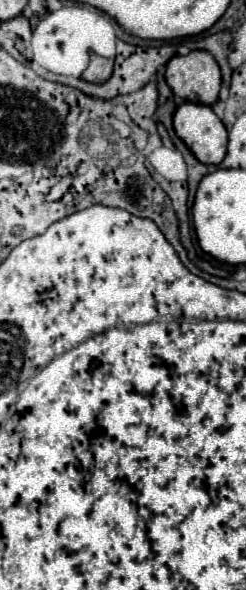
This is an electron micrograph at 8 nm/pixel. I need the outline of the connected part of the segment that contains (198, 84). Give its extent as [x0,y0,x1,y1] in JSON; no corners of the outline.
[166,51,222,105]

